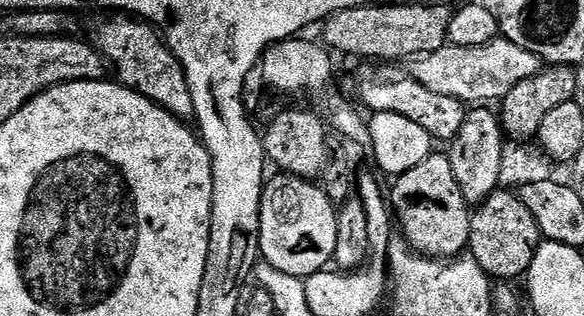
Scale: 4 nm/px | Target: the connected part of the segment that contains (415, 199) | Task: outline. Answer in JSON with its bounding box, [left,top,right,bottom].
[389,151,472,259]

